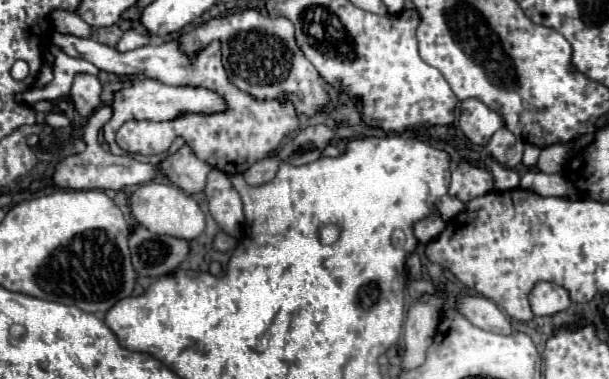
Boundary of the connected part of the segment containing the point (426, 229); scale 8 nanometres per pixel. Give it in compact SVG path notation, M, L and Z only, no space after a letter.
M429 214L427 218L421 218L415 226L413 226L413 234L421 244L427 244L431 240L435 240L441 232L443 232L445 222L441 220L441 216L437 214Z

